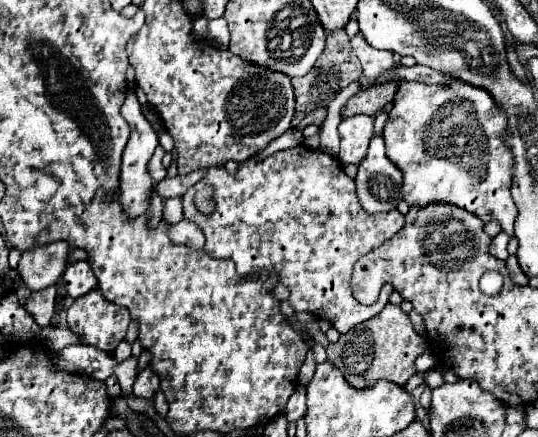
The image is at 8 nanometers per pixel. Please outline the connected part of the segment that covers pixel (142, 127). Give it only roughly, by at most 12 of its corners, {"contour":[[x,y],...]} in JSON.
{"contour":[[126,94],[122,116],[130,140],[122,154],[118,200],[134,220],[148,208],[146,164],[158,136]]}

